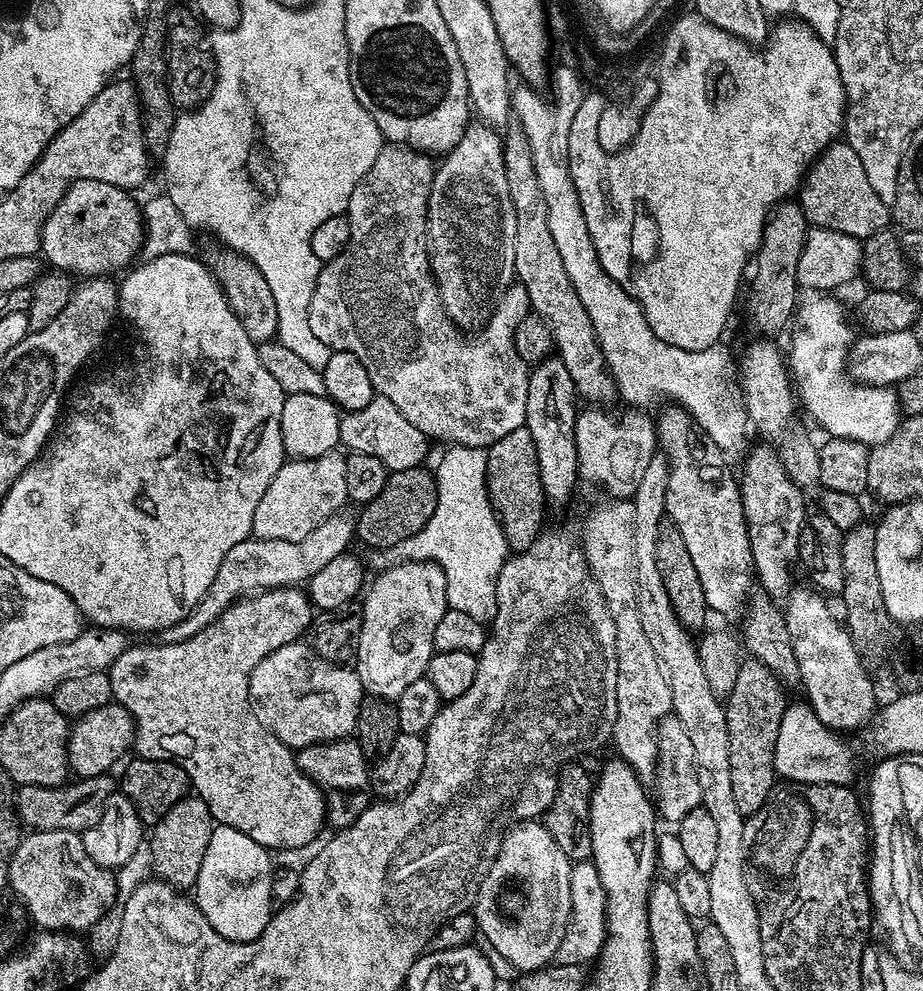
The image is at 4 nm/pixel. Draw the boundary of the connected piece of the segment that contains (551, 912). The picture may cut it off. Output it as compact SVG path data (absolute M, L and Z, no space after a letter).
M539 819L525 820L516 822L511 825L504 833L504 840L500 843L498 854L494 858L494 862L490 866L490 870L486 874L486 878L480 883L480 892L476 895L474 905L474 913L476 916L476 926L479 935L488 939L488 944L505 960L508 964L513 964L517 969L517 973L536 972L540 968L547 968L555 961L556 951L562 942L568 923L572 917L572 898L570 896L570 878L572 877L573 861L569 860L566 854L562 854L562 846L558 846L558 842L554 842L554 838L550 834L550 830L544 827Z

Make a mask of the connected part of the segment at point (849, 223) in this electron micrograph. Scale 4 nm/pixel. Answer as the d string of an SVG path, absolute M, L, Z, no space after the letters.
M833 142L816 158L816 163L804 173L798 189L798 203L811 227L824 227L865 241L875 232L885 231L890 224L890 206L874 194L866 170L858 154L846 142Z

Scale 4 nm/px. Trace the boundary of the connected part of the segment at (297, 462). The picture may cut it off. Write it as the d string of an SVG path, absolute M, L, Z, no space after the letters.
M333 450L322 457L314 457L312 460L289 459L274 474L274 482L266 486L266 494L258 502L254 510L254 526L252 536L258 540L285 540L286 542L298 542L310 534L310 530L318 530L326 518L337 515L340 508L348 500L348 487L346 486L346 459L339 456L339 451Z

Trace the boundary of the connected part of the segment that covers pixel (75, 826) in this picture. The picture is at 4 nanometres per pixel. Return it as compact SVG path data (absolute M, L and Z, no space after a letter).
M111 775L85 776L65 782L57 788L19 785L14 792L14 811L19 823L33 832L70 830L83 834L102 818L104 807L114 791Z

